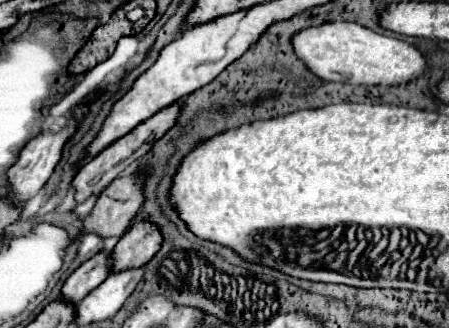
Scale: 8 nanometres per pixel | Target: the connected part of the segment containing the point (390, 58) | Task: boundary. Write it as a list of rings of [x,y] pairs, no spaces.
[[[323,23],[305,29],[293,37],[293,47],[317,77],[351,85],[407,85],[421,79],[429,65],[429,59],[417,47],[357,23]]]

